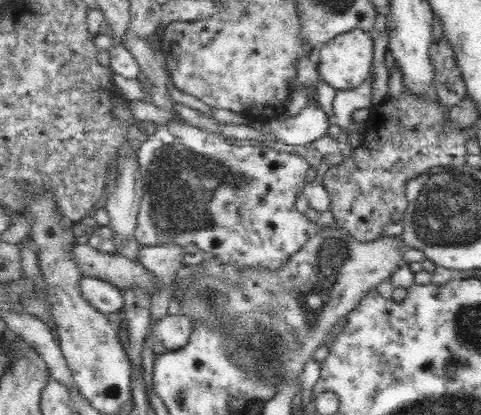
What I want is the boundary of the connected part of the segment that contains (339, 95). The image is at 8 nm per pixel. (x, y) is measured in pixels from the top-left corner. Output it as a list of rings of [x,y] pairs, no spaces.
[[[372,77],[364,80],[360,86],[348,90],[336,90],[333,100],[334,123],[342,129],[350,130],[351,116],[354,110],[372,107]]]

